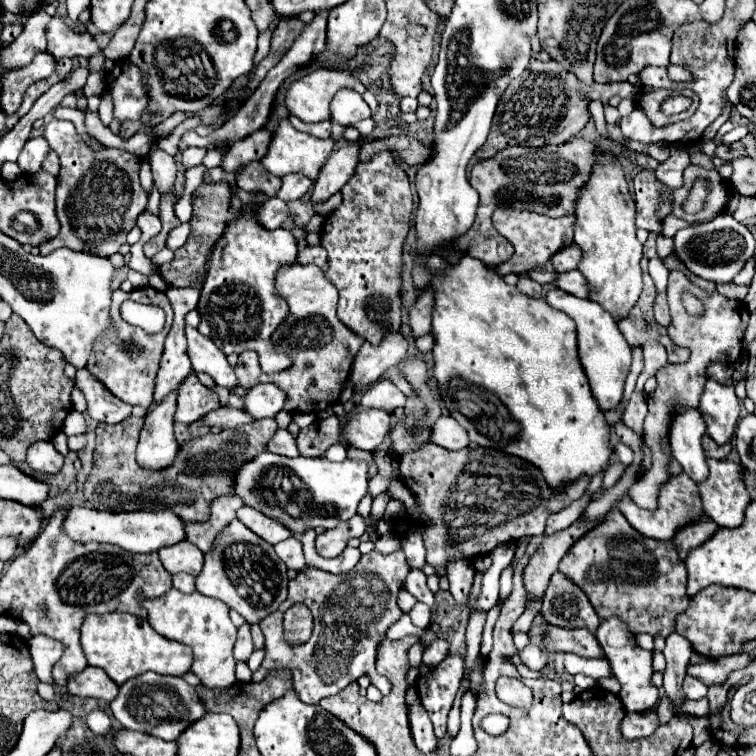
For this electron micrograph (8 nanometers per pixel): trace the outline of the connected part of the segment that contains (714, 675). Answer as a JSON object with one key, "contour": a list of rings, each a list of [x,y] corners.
{"contour":[[[746,652],[736,656],[726,656],[724,660],[710,660],[706,664],[688,664],[686,672],[704,684],[722,684],[732,670],[746,668],[750,664],[750,656]]]}

